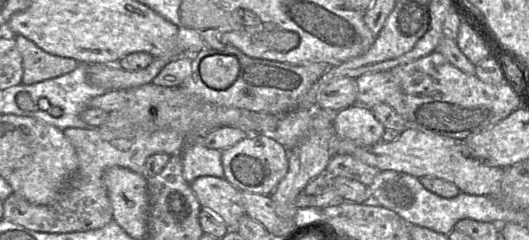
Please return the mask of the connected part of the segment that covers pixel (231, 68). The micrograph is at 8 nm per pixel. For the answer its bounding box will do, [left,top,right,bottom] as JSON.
[199,54,240,90]

